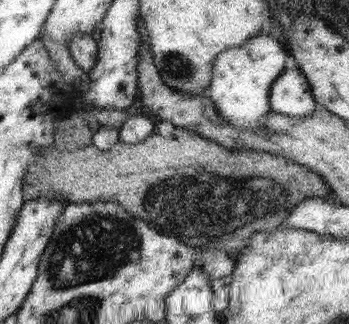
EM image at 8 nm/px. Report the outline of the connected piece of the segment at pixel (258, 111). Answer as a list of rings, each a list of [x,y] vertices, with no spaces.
[[[261,33],[255,35],[255,38],[245,42],[245,45],[231,50],[222,51],[213,62],[212,80],[205,93],[211,98],[218,115],[220,115],[227,123],[230,123],[238,129],[252,129],[262,127],[266,115],[272,112],[270,106],[271,86],[285,69],[285,57],[289,52],[287,48],[274,39],[270,34]]]

